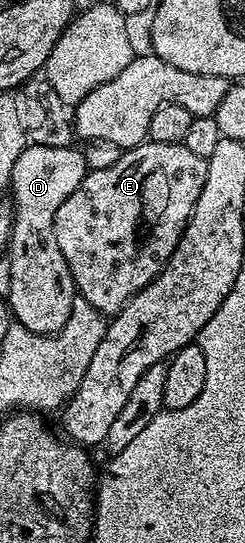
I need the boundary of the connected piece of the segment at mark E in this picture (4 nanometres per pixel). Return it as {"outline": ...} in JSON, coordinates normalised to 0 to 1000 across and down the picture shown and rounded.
{"outline":[[[584,262],[547,273],[510,274],[486,287],[498,289],[453,309],[400,309],[388,317],[384,311],[355,315],[343,335],[327,335],[327,343],[310,343],[310,350],[294,350],[294,357],[278,357],[278,365],[261,365],[261,379],[245,379],[245,387],[229,387],[229,409],[220,411],[229,446],[245,453],[245,468],[261,468],[278,490],[294,497],[314,543],[359,554],[384,565],[388,576],[433,586],[461,584],[465,576],[494,571],[559,538],[588,534],[588,527],[616,523],[661,503],[661,492],[686,483],[686,475],[718,460],[718,453],[751,431],[759,413],[800,379],[800,365],[816,365],[816,350],[833,350],[833,328],[841,326],[845,295],[812,291],[804,284],[784,284],[784,276],[767,276],[755,265]]]}

